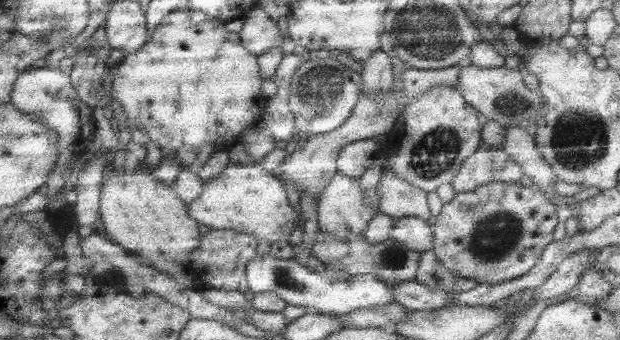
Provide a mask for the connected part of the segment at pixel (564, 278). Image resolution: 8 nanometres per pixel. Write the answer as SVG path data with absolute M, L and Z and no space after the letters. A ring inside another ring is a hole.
M586 249L566 258L540 286L532 290L532 295L527 300L538 302L539 300L559 298L567 292L573 292L580 280L580 273L586 267L595 266L595 256L598 256L598 251Z

